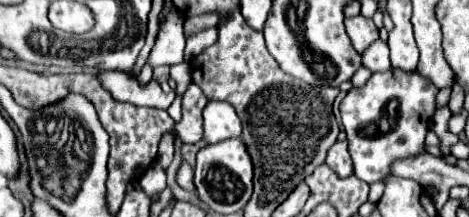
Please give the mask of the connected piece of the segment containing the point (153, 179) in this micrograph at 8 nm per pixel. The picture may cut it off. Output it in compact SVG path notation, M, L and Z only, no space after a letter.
M152 163L152 167L148 167L148 171L142 175L140 185L144 187L146 195L154 195L164 191L166 187L166 171L162 169L160 163Z

